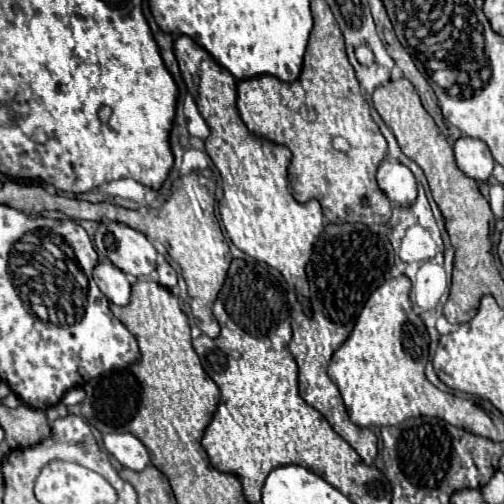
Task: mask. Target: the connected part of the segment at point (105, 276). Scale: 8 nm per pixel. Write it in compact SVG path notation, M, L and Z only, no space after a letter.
M99 262L93 270L93 280L111 302L119 306L125 306L129 302L131 284L127 282L127 276L111 262Z

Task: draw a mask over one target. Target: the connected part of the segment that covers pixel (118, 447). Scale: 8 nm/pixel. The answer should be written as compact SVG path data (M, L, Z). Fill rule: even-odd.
M129 432L105 434L103 444L105 444L107 452L113 454L115 460L125 468L143 470L149 464L149 452L147 452L145 444Z

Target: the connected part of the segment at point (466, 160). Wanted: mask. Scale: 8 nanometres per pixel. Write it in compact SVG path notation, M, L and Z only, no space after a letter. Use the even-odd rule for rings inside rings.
M465 136L455 142L453 150L455 150L457 166L465 176L477 182L487 182L491 178L495 162L485 142Z

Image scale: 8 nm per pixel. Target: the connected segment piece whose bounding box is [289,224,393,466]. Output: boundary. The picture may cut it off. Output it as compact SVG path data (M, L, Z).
M329 224L325 226L325 234L319 238L311 262L307 264L313 316L309 320L299 302L293 303L291 308L293 335L289 350L295 356L299 369L299 396L327 418L331 428L355 448L367 466L373 466L377 458L377 436L369 428L359 428L349 420L343 398L327 376L327 366L335 350L349 338L361 306L365 306L369 294L381 284L377 282L377 268L383 268L385 282L391 278L391 266L393 248L379 226Z

